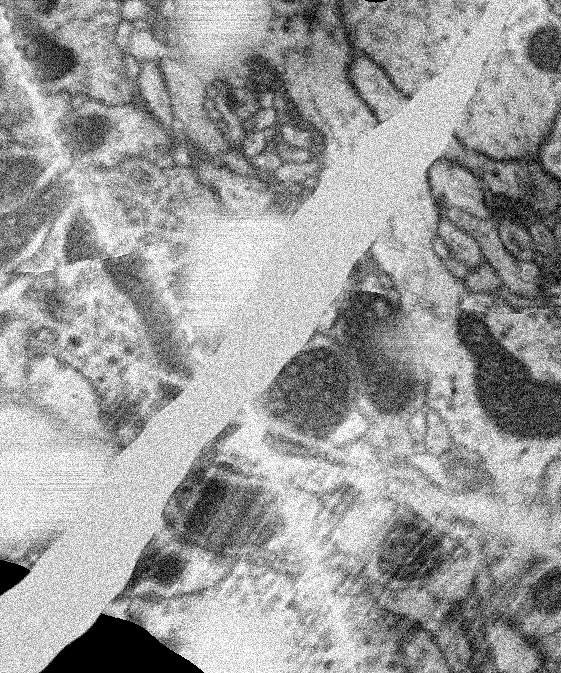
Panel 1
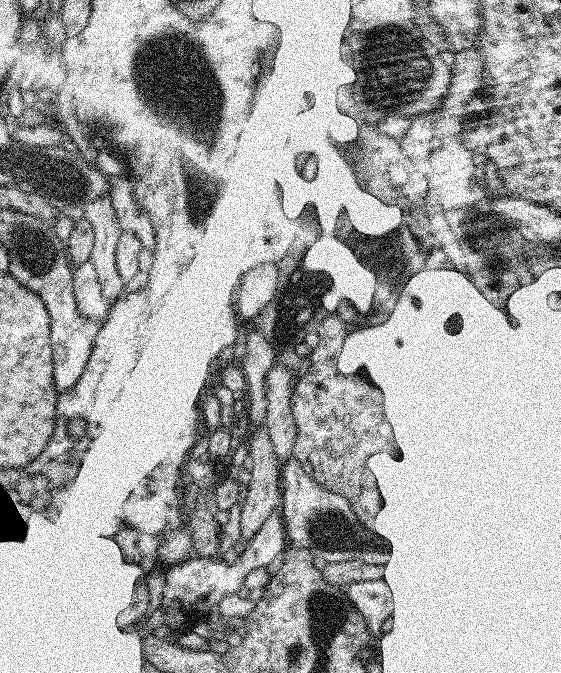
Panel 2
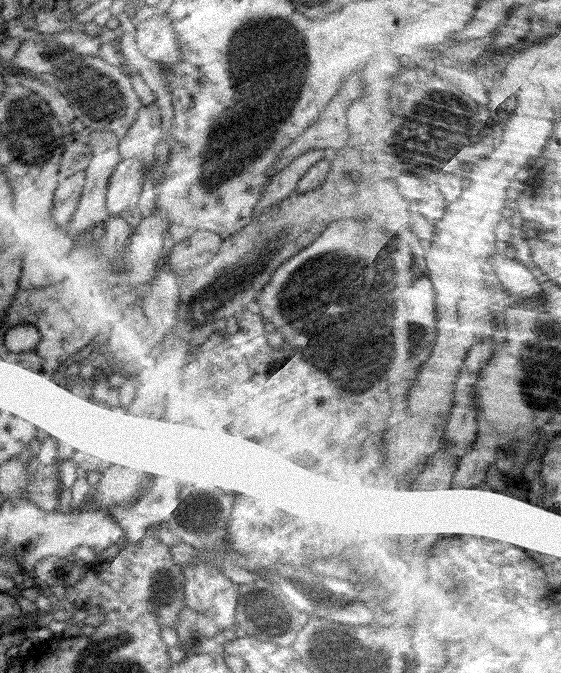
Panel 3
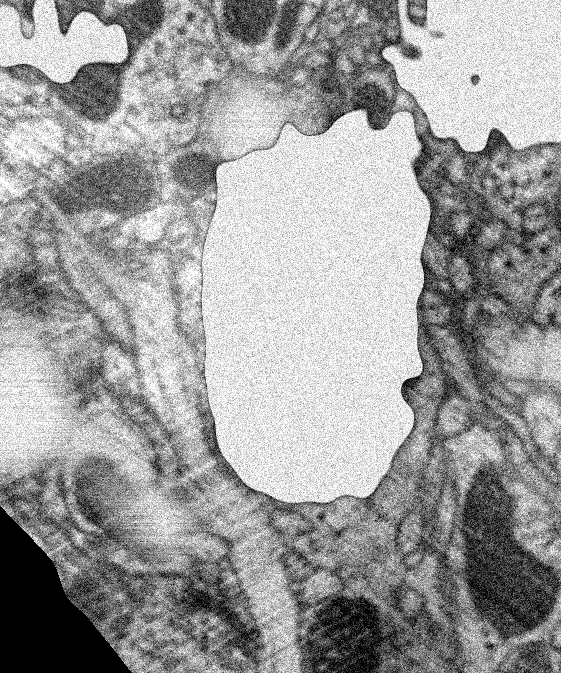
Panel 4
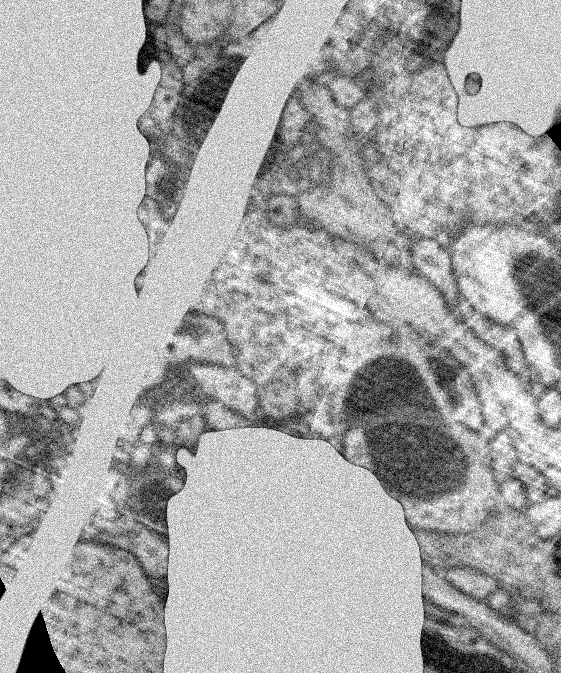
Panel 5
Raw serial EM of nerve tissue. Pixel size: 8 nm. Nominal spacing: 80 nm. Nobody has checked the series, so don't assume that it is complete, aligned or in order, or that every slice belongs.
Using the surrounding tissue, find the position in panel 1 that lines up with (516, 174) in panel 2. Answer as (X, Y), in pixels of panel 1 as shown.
(259, 586)

